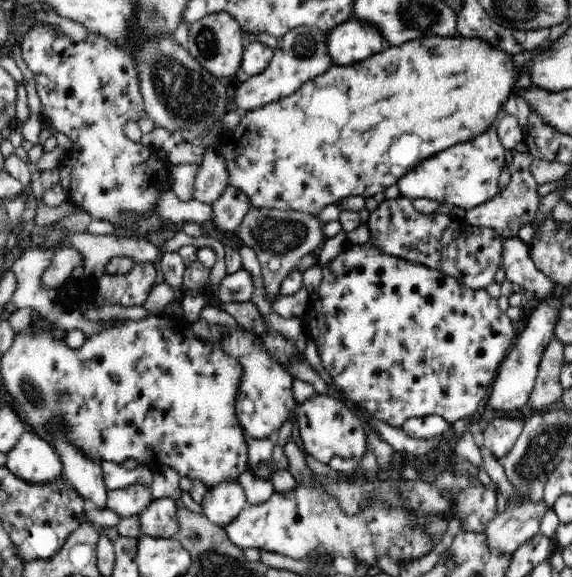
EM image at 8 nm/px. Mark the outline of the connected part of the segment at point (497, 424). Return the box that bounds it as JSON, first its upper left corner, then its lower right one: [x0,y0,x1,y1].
[482,418,523,460]

